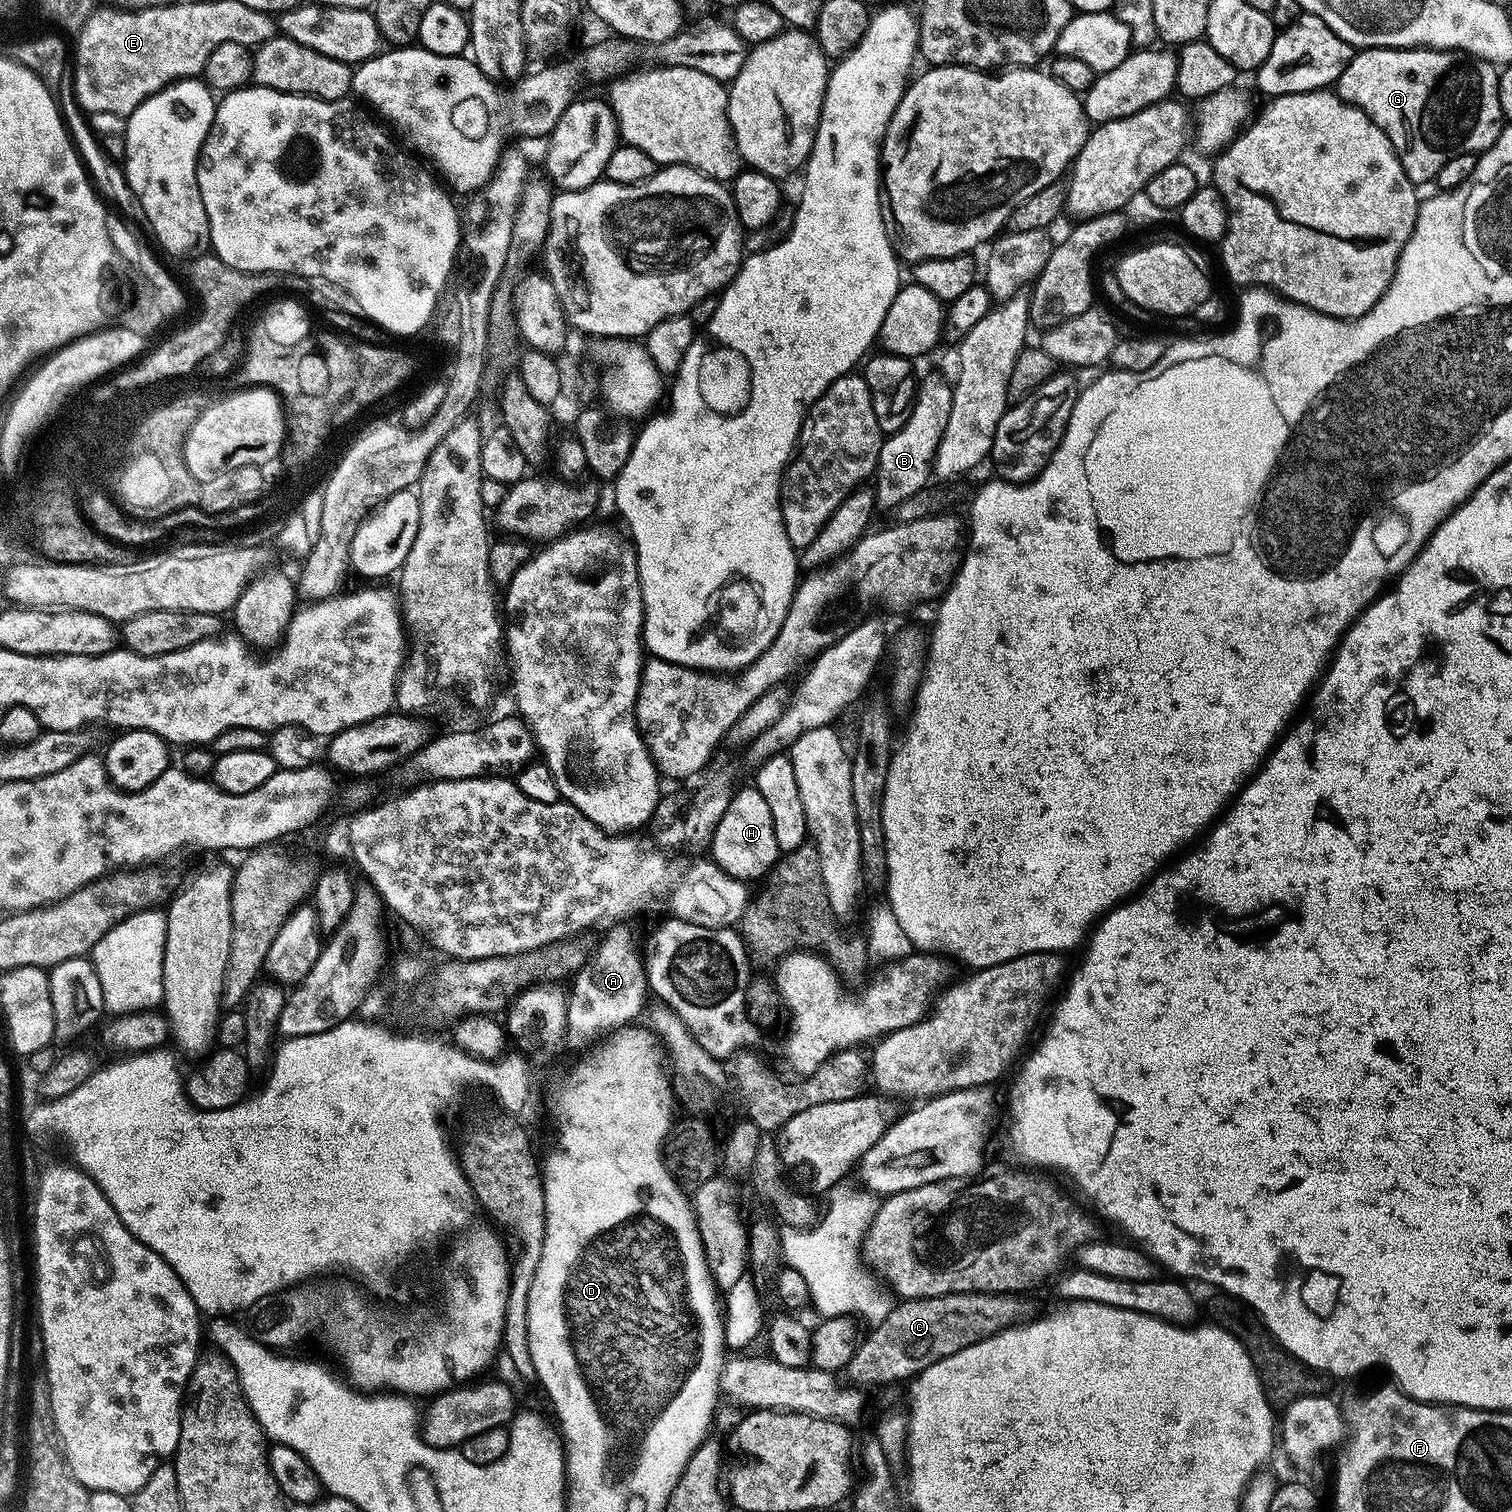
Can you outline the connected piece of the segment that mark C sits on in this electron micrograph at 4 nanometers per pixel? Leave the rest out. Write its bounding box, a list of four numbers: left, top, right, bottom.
[846,1292,1025,1386]

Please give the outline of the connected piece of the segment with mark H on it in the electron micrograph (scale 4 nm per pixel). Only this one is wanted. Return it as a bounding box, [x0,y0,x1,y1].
[710,786,781,882]

